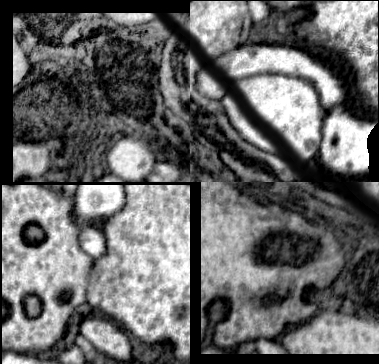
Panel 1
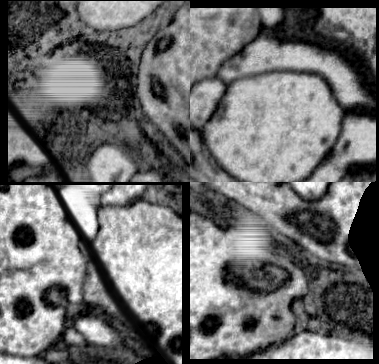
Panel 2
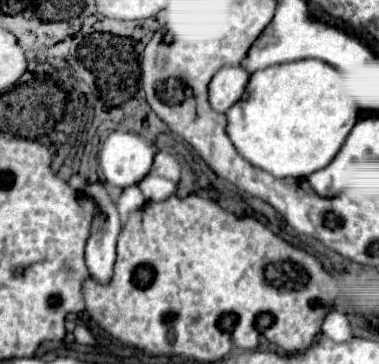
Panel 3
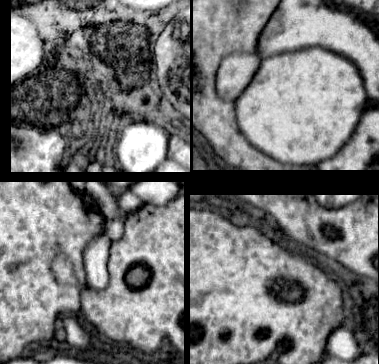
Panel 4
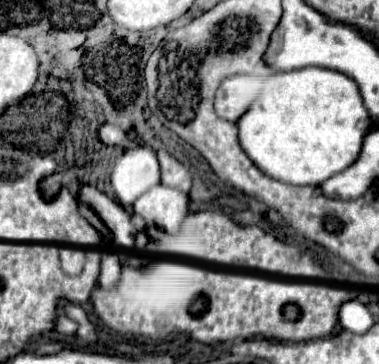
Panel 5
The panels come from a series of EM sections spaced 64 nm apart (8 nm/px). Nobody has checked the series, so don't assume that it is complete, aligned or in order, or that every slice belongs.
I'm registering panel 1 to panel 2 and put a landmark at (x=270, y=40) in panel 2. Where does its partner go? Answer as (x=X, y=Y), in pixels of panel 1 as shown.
(x=263, y=43)

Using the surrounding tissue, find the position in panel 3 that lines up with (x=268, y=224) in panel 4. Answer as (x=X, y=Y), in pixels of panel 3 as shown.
(x=270, y=211)

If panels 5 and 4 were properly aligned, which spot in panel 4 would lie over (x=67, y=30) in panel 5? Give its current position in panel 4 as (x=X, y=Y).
(x=80, y=9)

